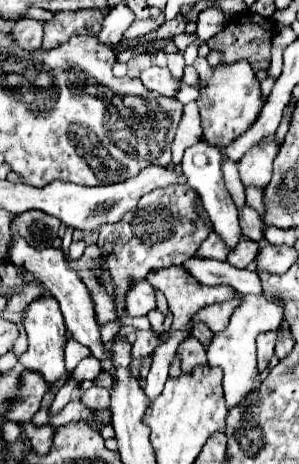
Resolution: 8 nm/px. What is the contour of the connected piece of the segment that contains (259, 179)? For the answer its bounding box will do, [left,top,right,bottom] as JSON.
[238,135,280,187]

